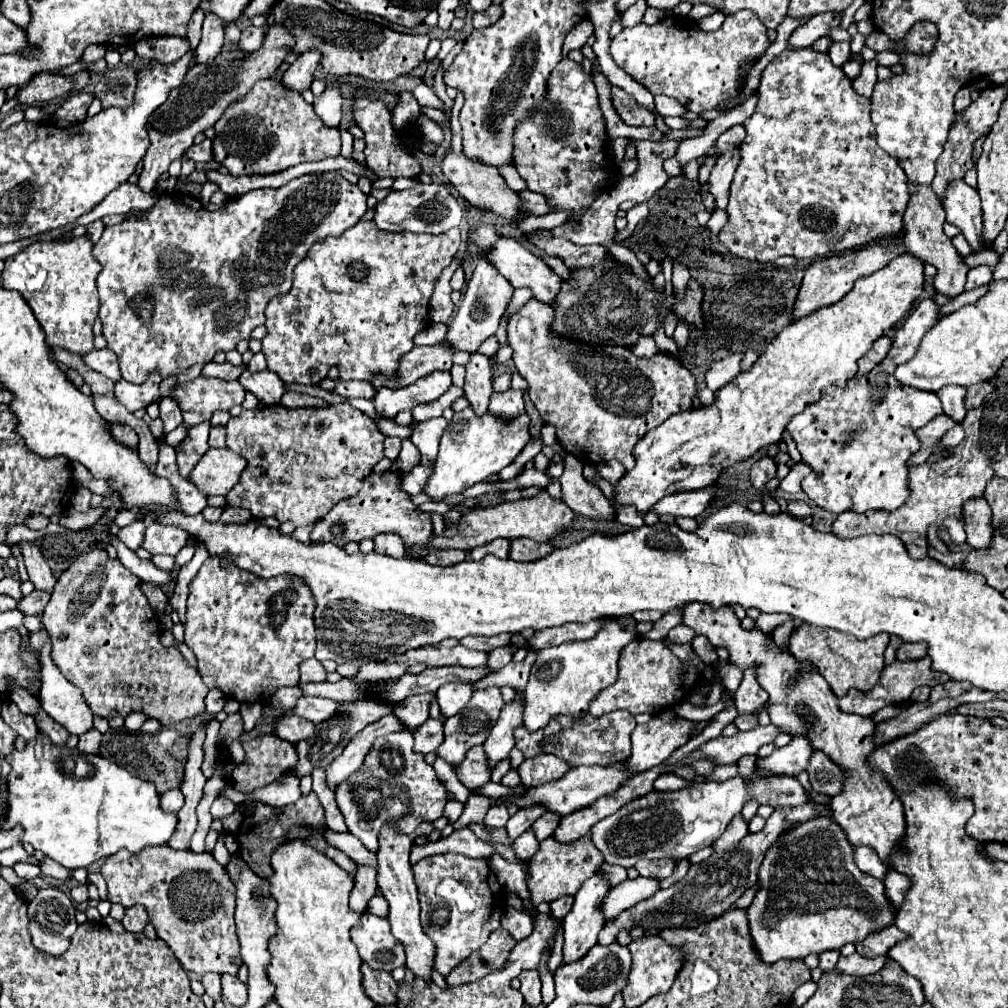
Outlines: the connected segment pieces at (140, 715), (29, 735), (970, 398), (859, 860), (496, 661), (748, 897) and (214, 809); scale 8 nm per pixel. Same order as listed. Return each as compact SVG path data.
M133 711L125 717L125 729L131 729L131 731L139 731L141 725L147 721L147 715L143 711Z
M3 705L1 717L25 741L31 741L31 739L35 739L39 735L39 729L35 727L35 719L31 715L23 715L17 705Z
M985 381L985 383L969 385L965 389L967 389L967 393L965 393L965 409L969 411L969 409L977 409L979 405L983 405L987 395L991 395L995 391L995 383Z
M859 847L853 851L853 859L857 863L857 867L861 867L865 873L883 879L883 875L887 873L887 867L883 867L879 863L879 857L875 855L875 851L871 851L871 847Z
M509 645L509 647L501 647L501 649L491 651L491 653L489 653L489 663L487 663L487 665L489 665L493 671L503 669L503 667L511 661L511 647L515 647L515 645Z
M759 883L747 889L747 891L743 893L743 895L732 905L731 908L739 907L740 909L747 909L749 905L752 903L758 889L759 889Z
M217 797L210 808L210 813L213 817L221 817L221 815L227 815L227 813L233 813L233 802L225 799L225 797Z

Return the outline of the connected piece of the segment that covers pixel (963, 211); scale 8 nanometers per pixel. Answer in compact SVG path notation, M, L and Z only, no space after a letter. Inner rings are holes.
M965 181L951 183L951 191L947 191L947 199L943 199L941 205L947 213L947 221L961 229L973 253L991 249L991 243L983 237L983 209L975 187L969 187Z

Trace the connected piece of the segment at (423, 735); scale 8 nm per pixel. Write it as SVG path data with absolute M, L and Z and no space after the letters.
M427 719L421 727L413 731L413 737L415 737L413 751L419 751L423 755L437 751L439 745L443 743L443 723L437 719Z

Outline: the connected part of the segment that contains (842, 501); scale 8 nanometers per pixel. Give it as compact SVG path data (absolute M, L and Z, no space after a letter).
M937 293L923 299L917 305L917 309L909 313L905 323L893 335L893 347L891 347L889 355L871 373L867 373L863 377L849 379L845 387L837 387L837 385L827 387L817 403L807 405L807 411L795 415L791 419L791 423L787 425L787 431L793 437L793 441L797 443L797 449L801 453L803 461L811 465L809 477L805 477L801 483L803 491L819 507L823 507L835 515L839 515L847 509L853 509L859 513L869 511L869 509L895 511L909 499L911 489L907 483L907 461L905 459L909 459L911 453L919 451L919 439L915 437L913 431L917 427L927 425L933 417L941 415L943 407L935 393L919 391L919 389L903 387L903 385L895 383L893 371L899 363L907 363L915 355L923 335L939 321L939 305L935 303L935 295Z

